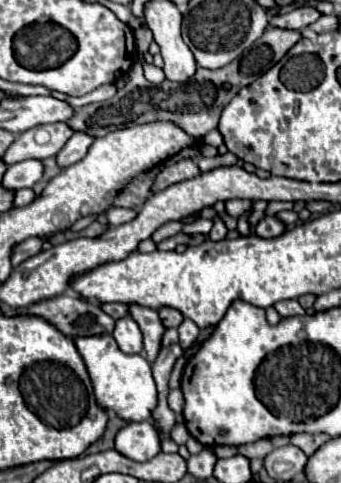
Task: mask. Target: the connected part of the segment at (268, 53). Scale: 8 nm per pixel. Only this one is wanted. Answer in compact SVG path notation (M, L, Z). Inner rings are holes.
M271 27L243 53L243 57L231 61L221 69L197 67L197 73L191 79L187 79L187 83L171 83L169 79L165 79L161 85L151 85L143 77L141 65L135 63L129 71L131 79L123 89L115 93L113 99L103 103L91 103L77 109L67 123L75 131L85 131L93 137L103 137L105 127L123 129L123 127L133 127L139 123L151 123L161 119L161 121L173 121L175 125L179 125L183 131L187 131L197 139L205 137L209 131L217 129L223 107L237 95L237 91L249 85L251 81L255 81L259 73L263 75L269 69L269 63L273 67L299 39L301 35L297 31L291 31L291 29L279 31L279 27Z

